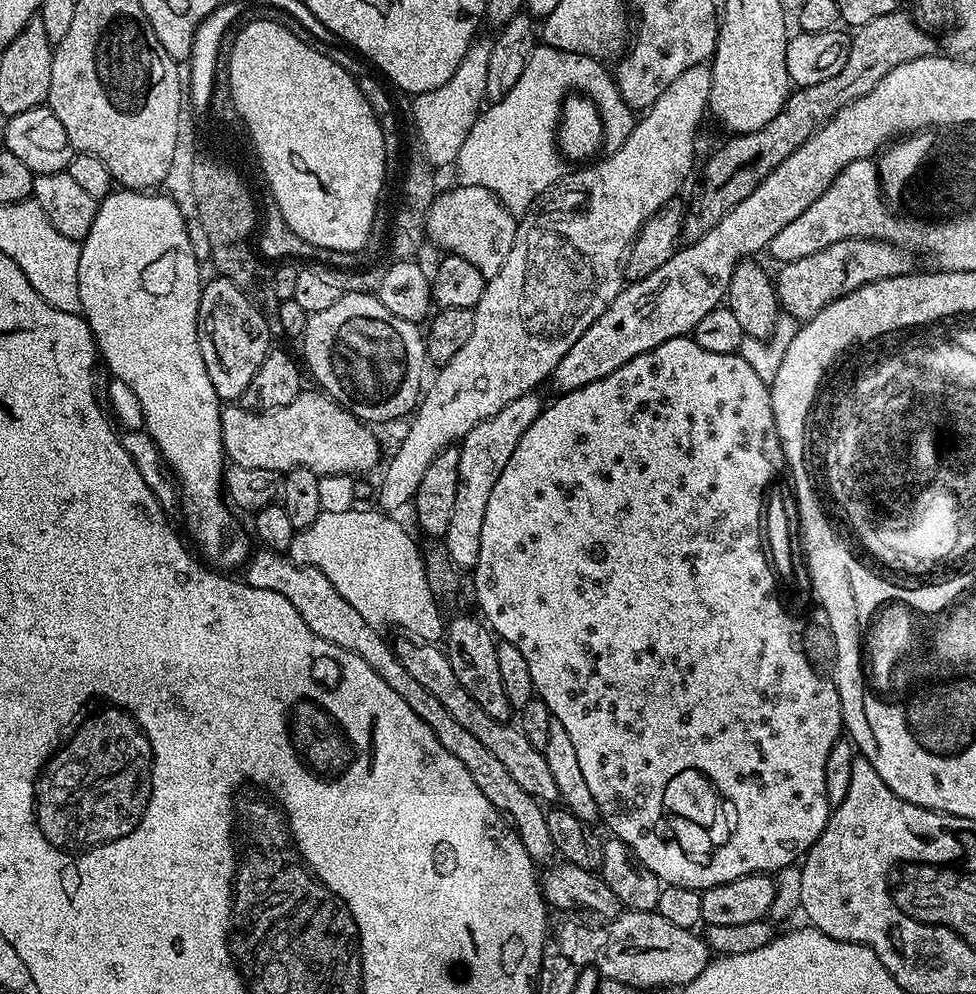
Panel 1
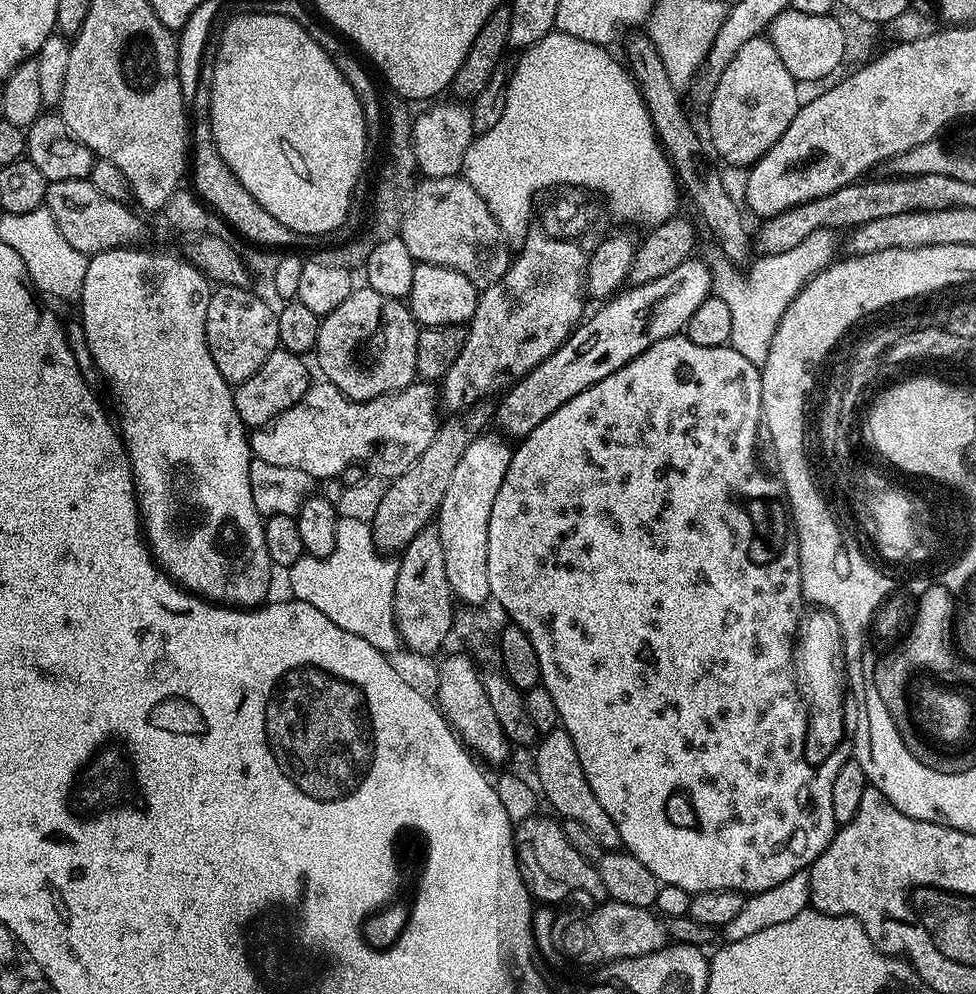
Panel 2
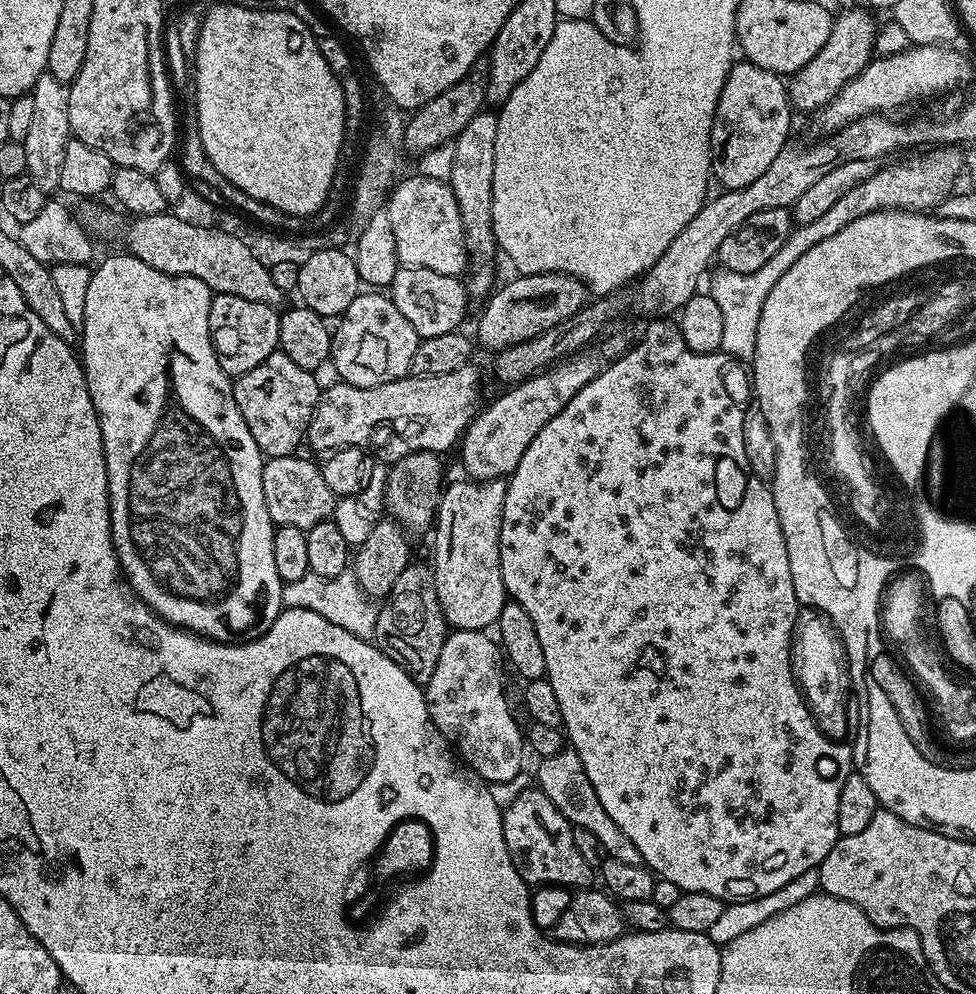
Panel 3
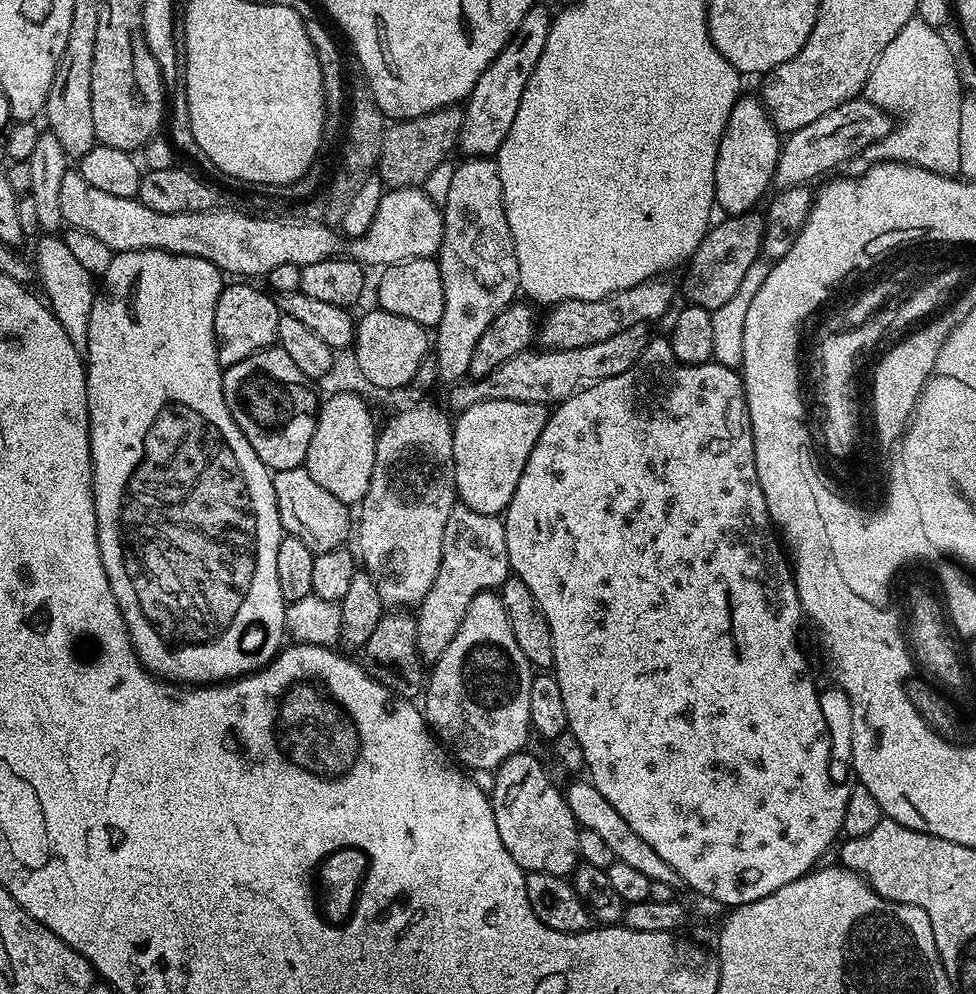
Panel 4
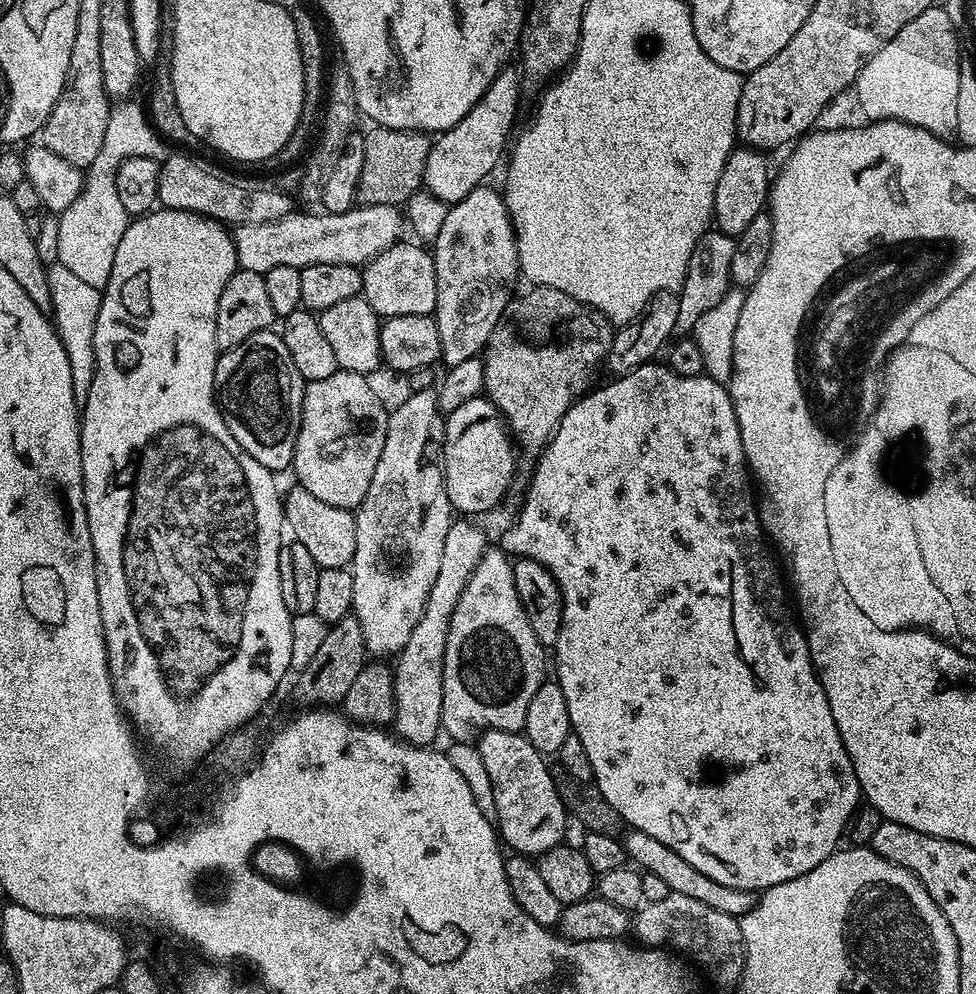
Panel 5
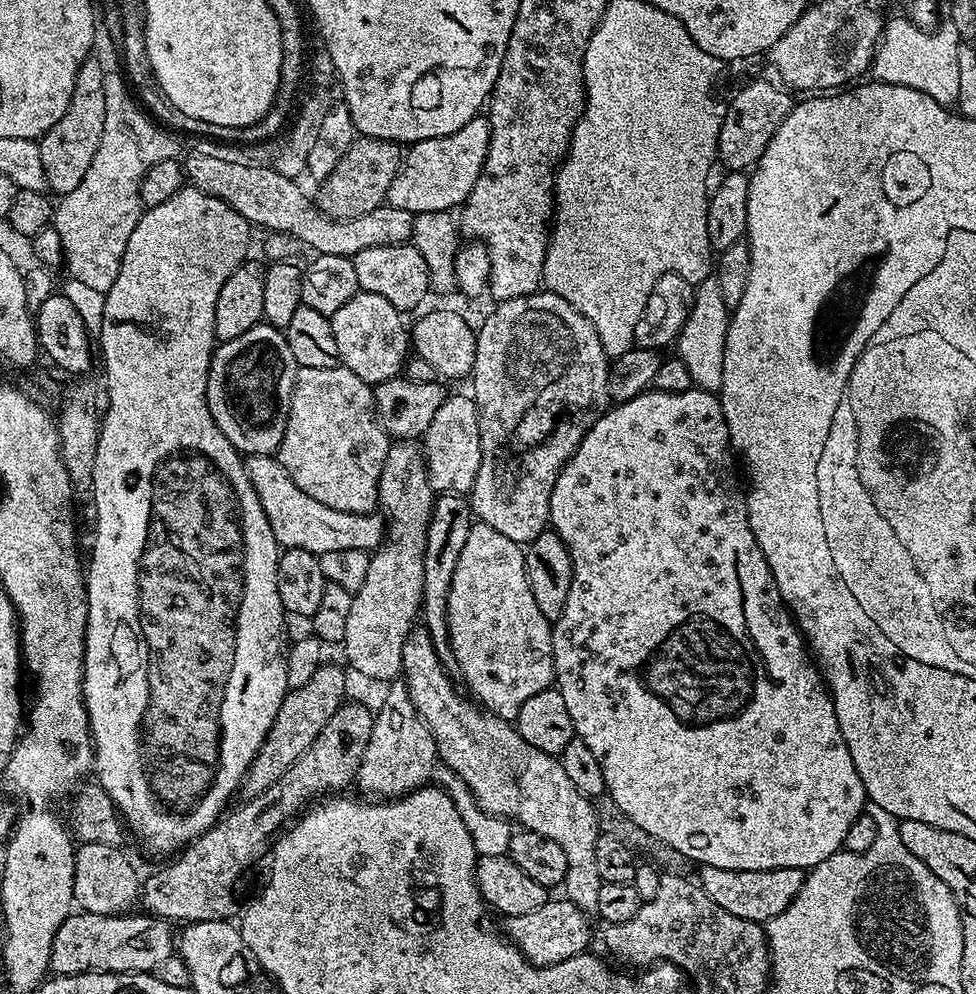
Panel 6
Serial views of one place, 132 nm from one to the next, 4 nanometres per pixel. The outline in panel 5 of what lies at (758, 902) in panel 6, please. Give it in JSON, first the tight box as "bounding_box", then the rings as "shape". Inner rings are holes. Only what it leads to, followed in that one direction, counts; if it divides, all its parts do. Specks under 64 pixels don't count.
{"bounding_box":[622,830,758,918],"shape":[[[628,830],[623,833],[622,843],[625,857],[641,873],[649,872],[655,874],[657,878],[663,878],[669,892],[686,894],[686,898],[694,898],[714,910],[722,910],[722,914],[730,914],[737,918],[745,916],[758,903],[757,893],[734,890],[732,886],[722,886],[720,882],[714,882],[714,878],[706,878],[706,874],[694,870],[694,866],[690,866],[690,862],[686,862],[682,858],[682,854],[674,854],[674,850],[670,850],[670,846],[658,842],[658,838],[650,838],[650,834]]]}

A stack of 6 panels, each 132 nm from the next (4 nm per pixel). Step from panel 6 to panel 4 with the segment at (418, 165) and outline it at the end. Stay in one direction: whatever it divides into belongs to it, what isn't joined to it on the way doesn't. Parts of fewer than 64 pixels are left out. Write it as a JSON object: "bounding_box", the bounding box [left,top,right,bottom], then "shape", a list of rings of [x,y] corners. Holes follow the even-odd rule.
{"bounding_box":[458,3,553,157],"shape":[[[536,3],[526,18],[522,18],[518,30],[514,30],[510,42],[506,42],[498,58],[482,70],[482,78],[478,78],[464,108],[458,148],[461,153],[464,151],[465,157],[495,157],[502,142],[506,142],[506,134],[510,134],[510,125],[514,123],[514,114],[518,114],[518,102],[522,102],[522,90],[526,90],[526,82],[530,82],[530,74],[534,74],[538,58],[542,58],[542,50],[546,50],[546,38],[552,29],[553,19],[553,13],[548,13],[543,3]]]}

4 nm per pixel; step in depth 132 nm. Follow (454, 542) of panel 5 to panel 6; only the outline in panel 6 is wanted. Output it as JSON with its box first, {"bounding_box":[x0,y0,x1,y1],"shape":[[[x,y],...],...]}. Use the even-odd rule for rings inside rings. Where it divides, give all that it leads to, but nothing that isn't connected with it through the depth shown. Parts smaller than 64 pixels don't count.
{"bounding_box":[355,682,438,801],"shape":[[[392,682],[385,688],[388,689],[380,700],[380,709],[375,709],[372,718],[370,742],[366,742],[366,754],[362,754],[355,783],[372,795],[369,797],[390,801],[425,787],[433,779],[438,757],[432,732],[418,714],[407,684]]]}

